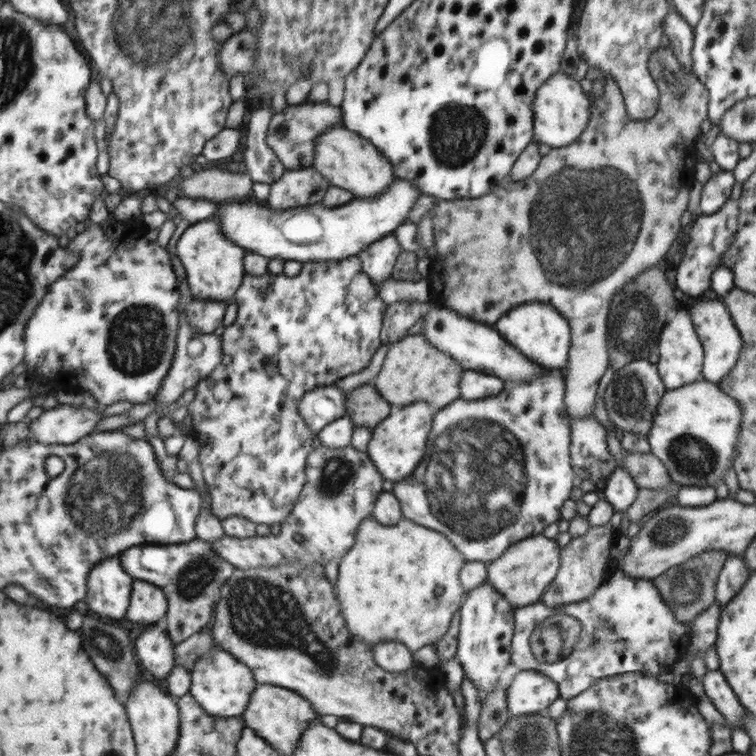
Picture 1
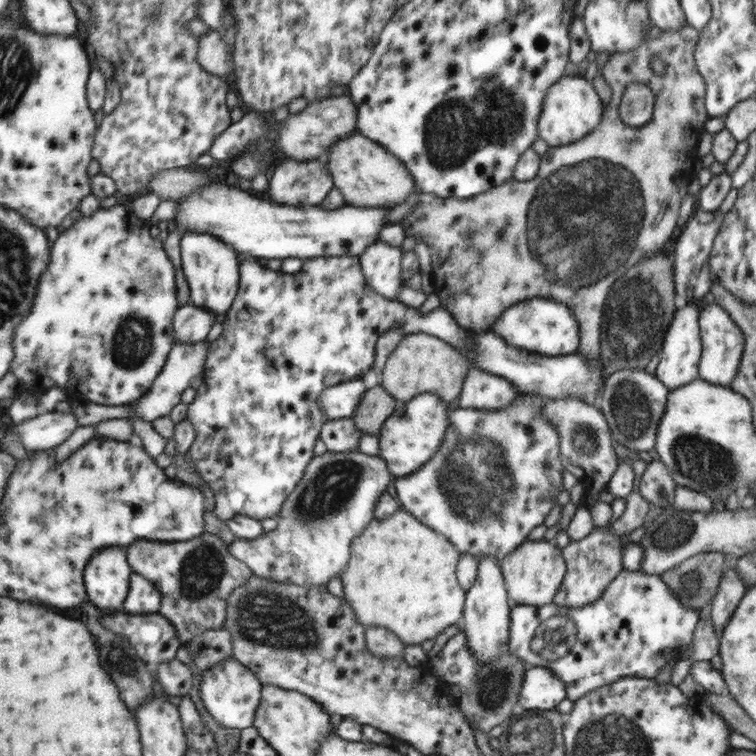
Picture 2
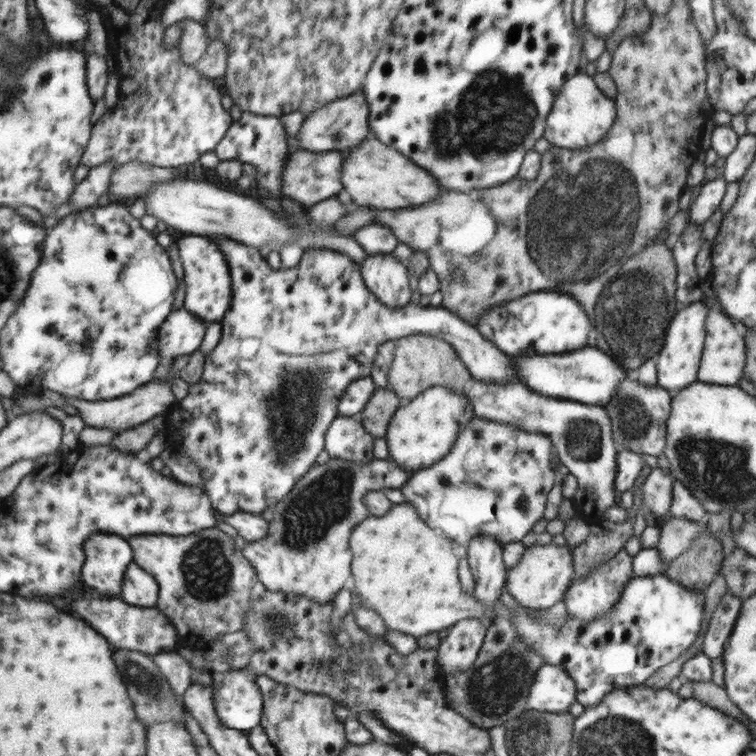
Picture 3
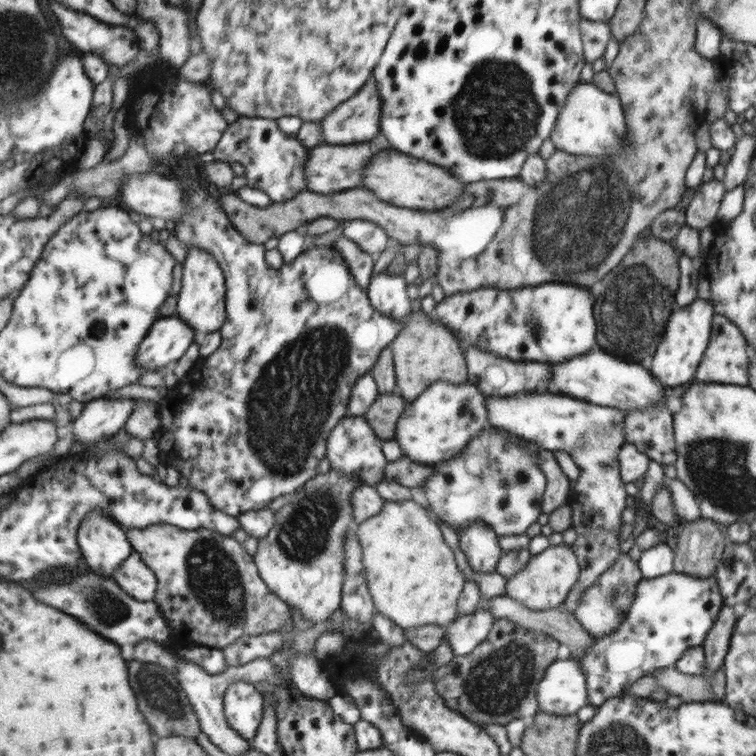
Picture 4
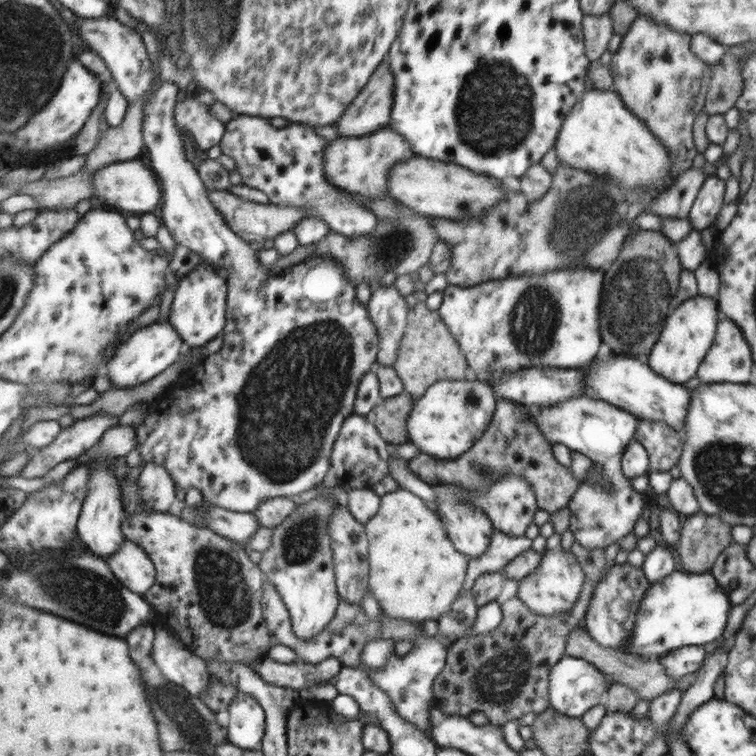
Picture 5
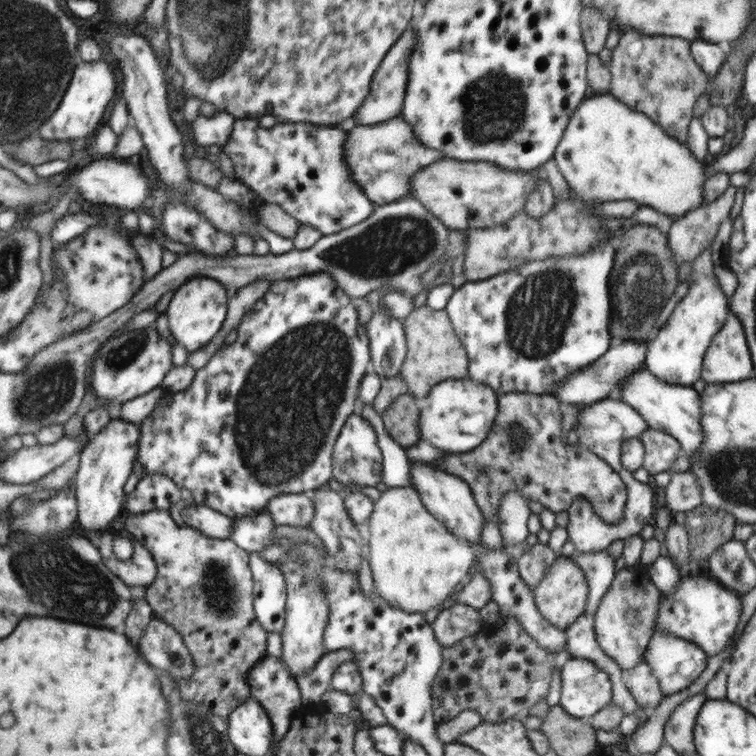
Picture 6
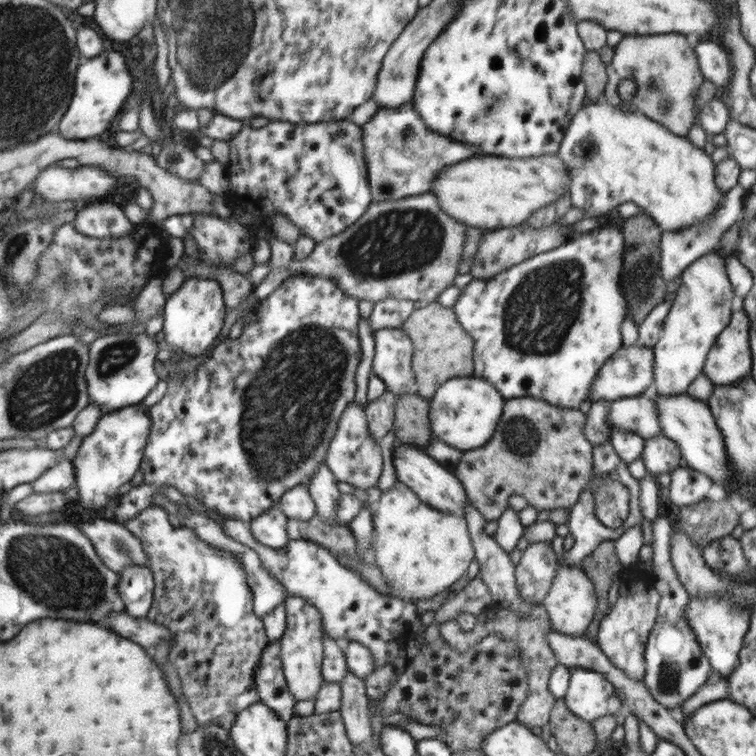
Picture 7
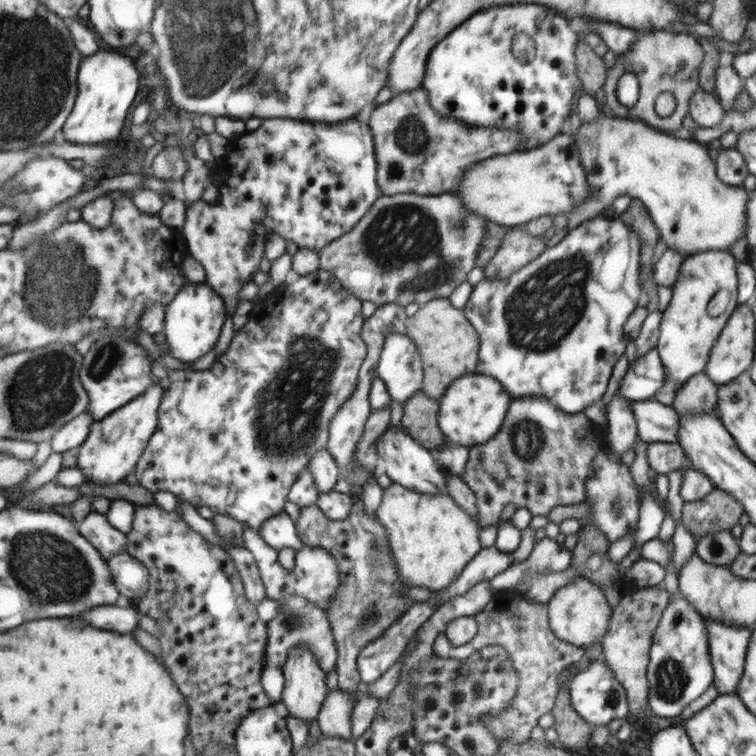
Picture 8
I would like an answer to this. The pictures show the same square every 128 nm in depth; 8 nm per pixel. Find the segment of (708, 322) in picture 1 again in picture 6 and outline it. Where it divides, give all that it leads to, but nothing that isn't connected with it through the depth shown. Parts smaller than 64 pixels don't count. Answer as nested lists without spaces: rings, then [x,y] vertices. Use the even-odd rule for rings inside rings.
[[[727,316],[703,355],[701,380],[707,385],[750,378],[751,361],[744,327],[736,316]]]

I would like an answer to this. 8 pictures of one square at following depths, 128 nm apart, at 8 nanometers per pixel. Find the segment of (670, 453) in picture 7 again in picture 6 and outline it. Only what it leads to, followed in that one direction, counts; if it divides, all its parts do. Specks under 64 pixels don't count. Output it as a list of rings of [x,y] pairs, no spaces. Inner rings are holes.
[[[646,429],[638,436],[643,446],[642,467],[649,475],[660,474],[669,470],[679,456],[679,444],[668,433]]]

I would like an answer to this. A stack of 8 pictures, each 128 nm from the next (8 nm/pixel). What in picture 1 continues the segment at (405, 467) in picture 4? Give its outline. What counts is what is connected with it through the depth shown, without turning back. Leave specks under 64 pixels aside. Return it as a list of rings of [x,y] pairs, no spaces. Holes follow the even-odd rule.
[[[319,445],[309,453],[309,480],[305,480],[305,488],[301,488],[300,494],[297,495],[297,504],[293,503],[293,512],[283,522],[277,524],[266,536],[255,534],[242,539],[224,534],[221,538],[209,542],[210,550],[215,551],[235,569],[243,570],[259,566],[277,566],[277,564],[269,564],[275,558],[279,558],[280,562],[296,558],[298,564],[302,566],[327,564],[331,560],[338,561],[353,547],[360,524],[371,517],[378,494],[382,492],[382,481],[367,453],[353,449],[351,446],[333,449]]]

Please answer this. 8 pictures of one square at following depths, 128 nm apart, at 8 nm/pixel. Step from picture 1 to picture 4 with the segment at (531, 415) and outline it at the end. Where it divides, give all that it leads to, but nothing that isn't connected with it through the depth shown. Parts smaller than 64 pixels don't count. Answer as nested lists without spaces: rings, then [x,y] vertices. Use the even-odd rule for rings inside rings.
[[[491,426],[482,428],[459,455],[433,466],[433,473],[421,487],[427,500],[426,508],[431,510],[428,514],[431,514],[431,518],[433,514],[434,520],[438,519],[448,524],[455,531],[469,524],[481,522],[498,536],[520,535],[527,532],[539,516],[541,492],[547,490],[548,484],[545,481],[545,474],[537,467],[537,449],[539,448],[535,443],[525,440],[519,443],[516,438],[506,436],[505,431],[501,429]]]

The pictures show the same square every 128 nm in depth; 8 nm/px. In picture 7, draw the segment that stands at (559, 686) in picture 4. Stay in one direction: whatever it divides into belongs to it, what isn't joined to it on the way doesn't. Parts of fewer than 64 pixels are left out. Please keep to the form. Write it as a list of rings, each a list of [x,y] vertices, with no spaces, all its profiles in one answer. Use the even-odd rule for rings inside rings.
[[[573,667],[570,669],[568,687],[563,696],[569,710],[583,720],[595,720],[610,714],[615,716],[621,700],[613,694],[611,682],[603,682],[596,670]]]

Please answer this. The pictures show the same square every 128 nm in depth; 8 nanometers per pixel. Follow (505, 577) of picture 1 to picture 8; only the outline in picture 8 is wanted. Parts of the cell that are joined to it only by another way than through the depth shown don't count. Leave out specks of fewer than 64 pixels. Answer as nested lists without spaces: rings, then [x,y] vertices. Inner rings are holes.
[[[583,577],[553,592],[547,600],[547,606],[552,633],[563,642],[582,648],[601,643],[610,624],[610,616],[613,615],[613,608],[605,601],[601,588]]]

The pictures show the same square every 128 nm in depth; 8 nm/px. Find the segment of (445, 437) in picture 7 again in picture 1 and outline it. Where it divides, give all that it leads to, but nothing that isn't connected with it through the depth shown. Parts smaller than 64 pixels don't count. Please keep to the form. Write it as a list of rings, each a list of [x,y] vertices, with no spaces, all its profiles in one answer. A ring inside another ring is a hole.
[[[417,401],[402,407],[393,405],[390,407],[389,414],[370,430],[365,453],[376,466],[382,480],[390,480],[394,483],[409,476],[417,467],[417,462],[421,461],[425,450],[427,434],[432,430],[436,411],[437,409],[429,406],[425,401]]]

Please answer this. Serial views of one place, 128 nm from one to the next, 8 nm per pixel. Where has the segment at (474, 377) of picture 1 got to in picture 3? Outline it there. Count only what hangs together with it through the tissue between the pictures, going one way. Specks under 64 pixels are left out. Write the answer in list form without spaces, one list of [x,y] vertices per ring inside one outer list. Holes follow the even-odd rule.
[[[471,379],[465,396],[475,410],[476,418],[512,424],[525,432],[547,436],[561,465],[577,480],[578,489],[573,498],[577,513],[589,526],[603,520],[605,509],[615,504],[613,478],[616,478],[614,440],[611,440],[612,420],[603,407],[545,396],[533,392],[521,382],[493,384]]]

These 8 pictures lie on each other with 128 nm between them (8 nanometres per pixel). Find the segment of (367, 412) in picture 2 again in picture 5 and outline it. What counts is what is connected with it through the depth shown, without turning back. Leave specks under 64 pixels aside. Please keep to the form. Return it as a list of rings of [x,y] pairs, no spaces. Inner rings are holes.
[[[401,392],[391,398],[383,399],[382,403],[371,411],[369,418],[387,444],[401,445],[409,439],[406,423],[414,403],[411,396]]]

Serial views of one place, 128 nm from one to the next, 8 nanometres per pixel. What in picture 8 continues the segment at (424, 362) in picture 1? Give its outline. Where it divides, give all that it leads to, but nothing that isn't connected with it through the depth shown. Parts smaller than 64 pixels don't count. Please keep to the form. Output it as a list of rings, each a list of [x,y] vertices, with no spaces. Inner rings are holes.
[[[439,298],[423,303],[404,323],[404,335],[417,340],[425,356],[425,393],[438,400],[456,378],[475,372],[479,359],[479,336],[473,325],[466,319],[462,309],[454,307],[450,300]]]

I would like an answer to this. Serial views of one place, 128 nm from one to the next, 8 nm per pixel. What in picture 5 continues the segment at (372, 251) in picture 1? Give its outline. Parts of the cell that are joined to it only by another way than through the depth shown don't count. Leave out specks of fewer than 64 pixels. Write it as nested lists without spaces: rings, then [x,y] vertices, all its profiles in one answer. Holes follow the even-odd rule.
[[[393,285],[379,286],[370,293],[365,307],[369,320],[373,321],[379,340],[379,352],[376,354],[376,363],[383,366],[392,366],[396,360],[400,338],[407,320],[407,306],[403,298],[397,294]]]

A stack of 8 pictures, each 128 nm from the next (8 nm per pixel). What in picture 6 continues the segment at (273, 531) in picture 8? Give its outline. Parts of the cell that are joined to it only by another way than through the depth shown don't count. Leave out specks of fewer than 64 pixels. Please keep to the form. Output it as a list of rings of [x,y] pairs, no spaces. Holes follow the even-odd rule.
[[[261,512],[257,515],[233,518],[231,523],[232,531],[228,539],[248,553],[258,553],[263,548],[271,546],[271,532],[276,524],[269,514]]]

